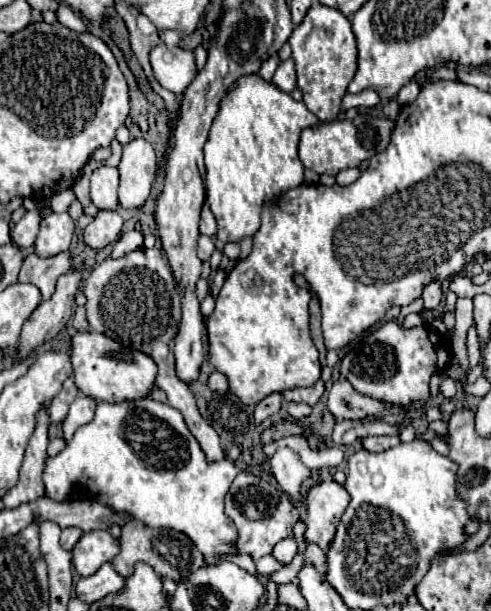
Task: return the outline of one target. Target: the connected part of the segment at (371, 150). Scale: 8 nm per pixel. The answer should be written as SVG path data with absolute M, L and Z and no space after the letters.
M369 113L357 115L353 121L347 119L335 119L329 123L321 123L317 127L305 129L301 133L299 143L299 159L307 169L313 169L315 173L327 173L337 175L343 169L359 167L363 161L371 159L375 153L381 153L389 145L389 137L395 123L387 117L373 117Z

